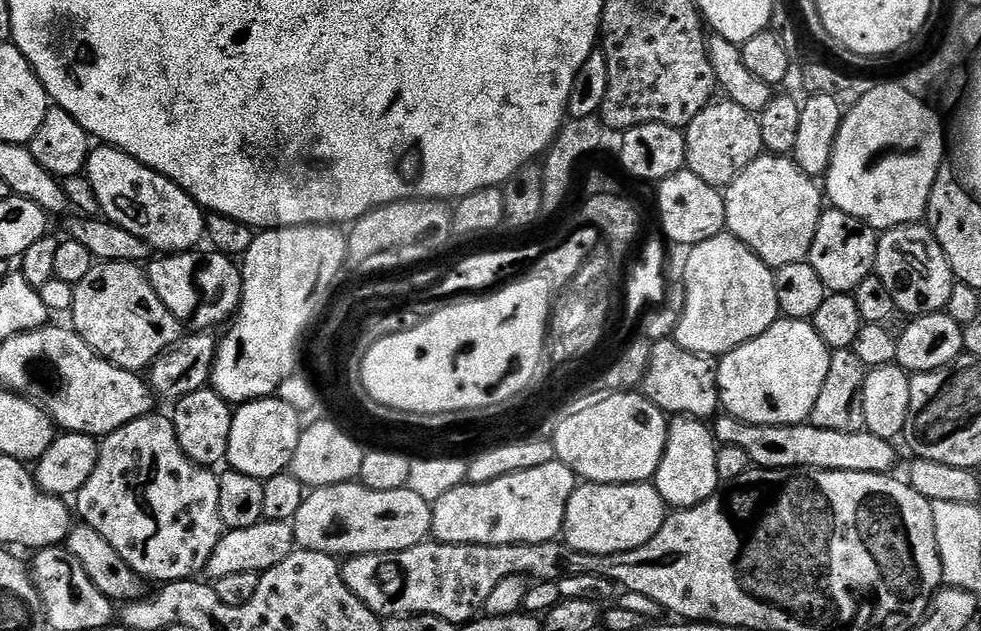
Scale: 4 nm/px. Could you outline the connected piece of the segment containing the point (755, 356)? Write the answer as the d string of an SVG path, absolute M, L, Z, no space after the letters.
M778 319L772 323L770 330L766 330L766 334L758 334L758 338L719 357L716 381L720 387L720 408L746 424L805 423L812 415L814 402L818 402L818 394L822 394L822 382L826 382L826 374L830 374L831 357L832 352L822 338L818 338L809 321Z

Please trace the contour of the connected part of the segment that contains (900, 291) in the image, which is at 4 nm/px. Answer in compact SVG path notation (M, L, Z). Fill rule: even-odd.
M927 223L903 224L887 229L876 241L876 267L874 275L882 278L886 290L896 303L897 313L915 318L943 312L950 302L950 290L954 283L952 267Z

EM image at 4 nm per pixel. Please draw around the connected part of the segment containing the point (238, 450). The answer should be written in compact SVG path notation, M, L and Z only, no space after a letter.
M265 398L263 400L250 400L241 404L233 411L232 425L230 426L230 442L228 443L227 467L234 472L250 474L250 478L265 481L274 478L280 472L289 471L294 450L298 450L298 442L302 431L301 413L296 412L292 406L279 398Z

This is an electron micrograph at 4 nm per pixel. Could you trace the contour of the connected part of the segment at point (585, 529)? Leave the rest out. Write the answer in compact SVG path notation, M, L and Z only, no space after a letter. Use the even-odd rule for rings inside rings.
M581 483L570 494L570 502L566 506L566 518L562 533L563 543L573 552L585 552L591 556L617 556L620 552L629 552L635 548L646 546L662 530L664 521L670 515L662 494L658 494L655 483L642 484L590 484Z

